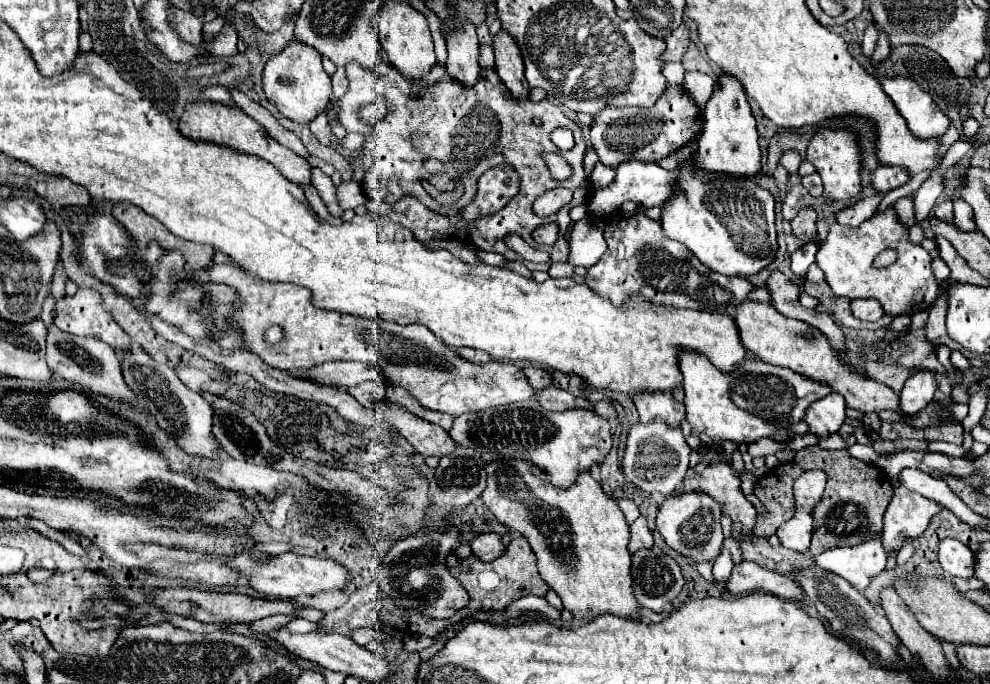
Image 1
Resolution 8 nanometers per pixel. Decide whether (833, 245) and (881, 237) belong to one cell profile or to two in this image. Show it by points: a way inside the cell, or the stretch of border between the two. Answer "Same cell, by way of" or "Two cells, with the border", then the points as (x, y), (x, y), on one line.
Same cell, by way of (869, 240)

